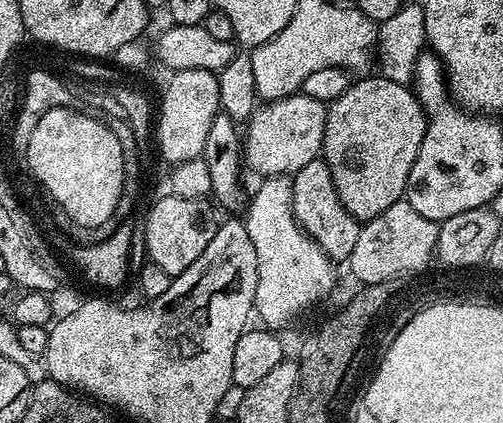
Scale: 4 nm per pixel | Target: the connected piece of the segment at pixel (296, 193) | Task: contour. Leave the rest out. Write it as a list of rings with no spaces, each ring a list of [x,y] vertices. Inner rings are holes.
[[[317,157],[304,165],[302,169],[292,175],[290,179],[292,189],[292,213],[296,221],[306,230],[306,235],[316,245],[320,245],[331,261],[349,260],[356,240],[360,237],[362,223],[340,201],[340,193],[336,193],[336,185],[332,185],[332,173],[328,169],[326,160]]]

